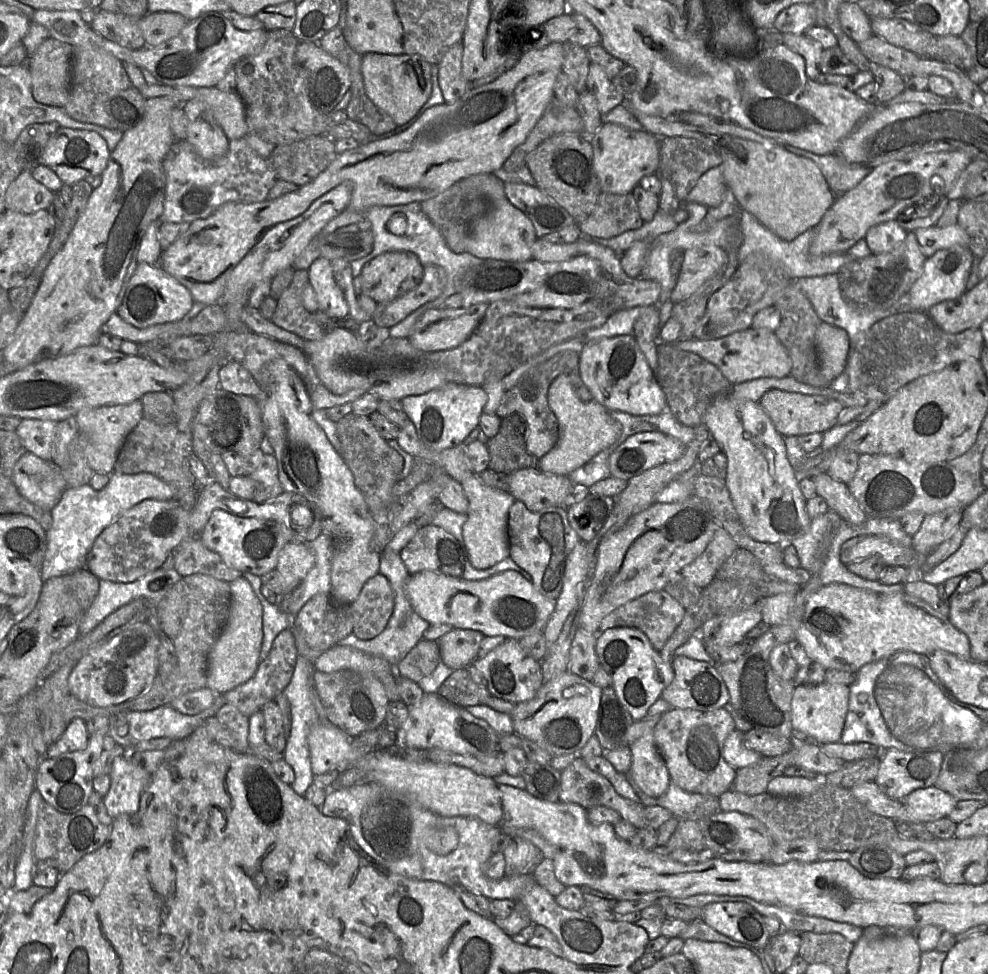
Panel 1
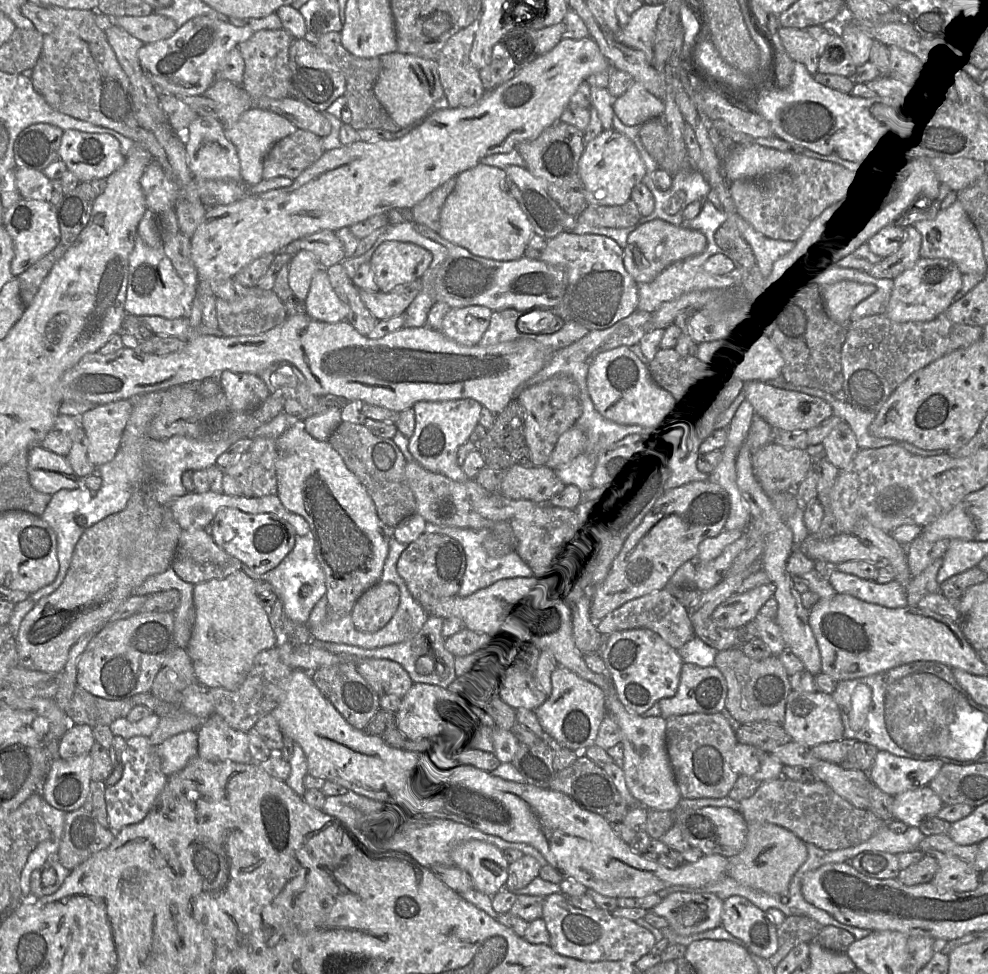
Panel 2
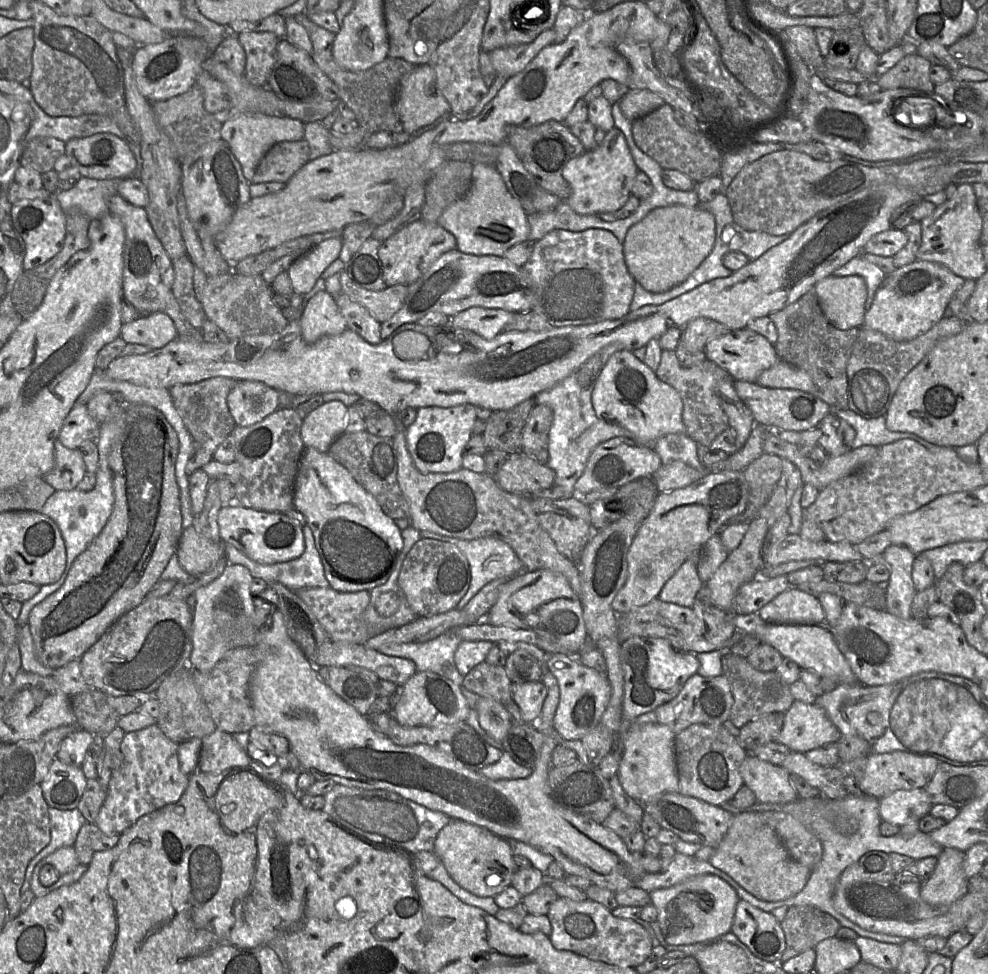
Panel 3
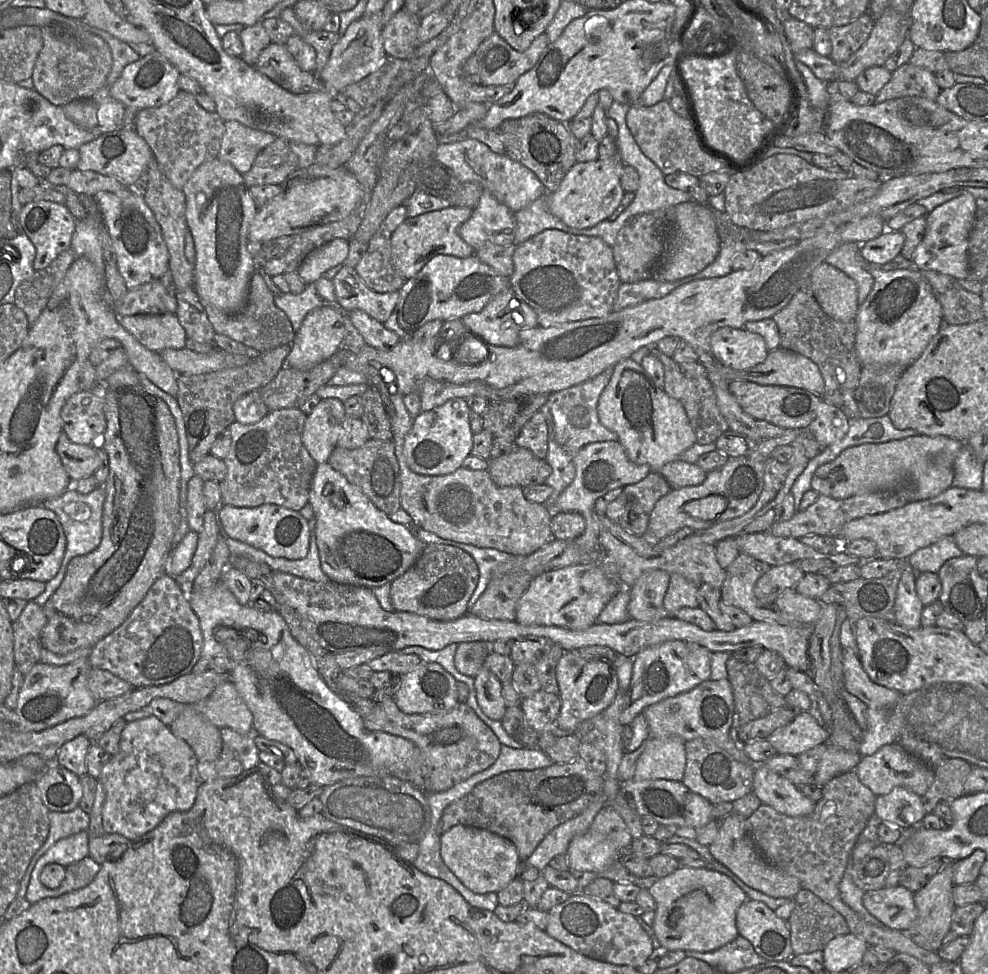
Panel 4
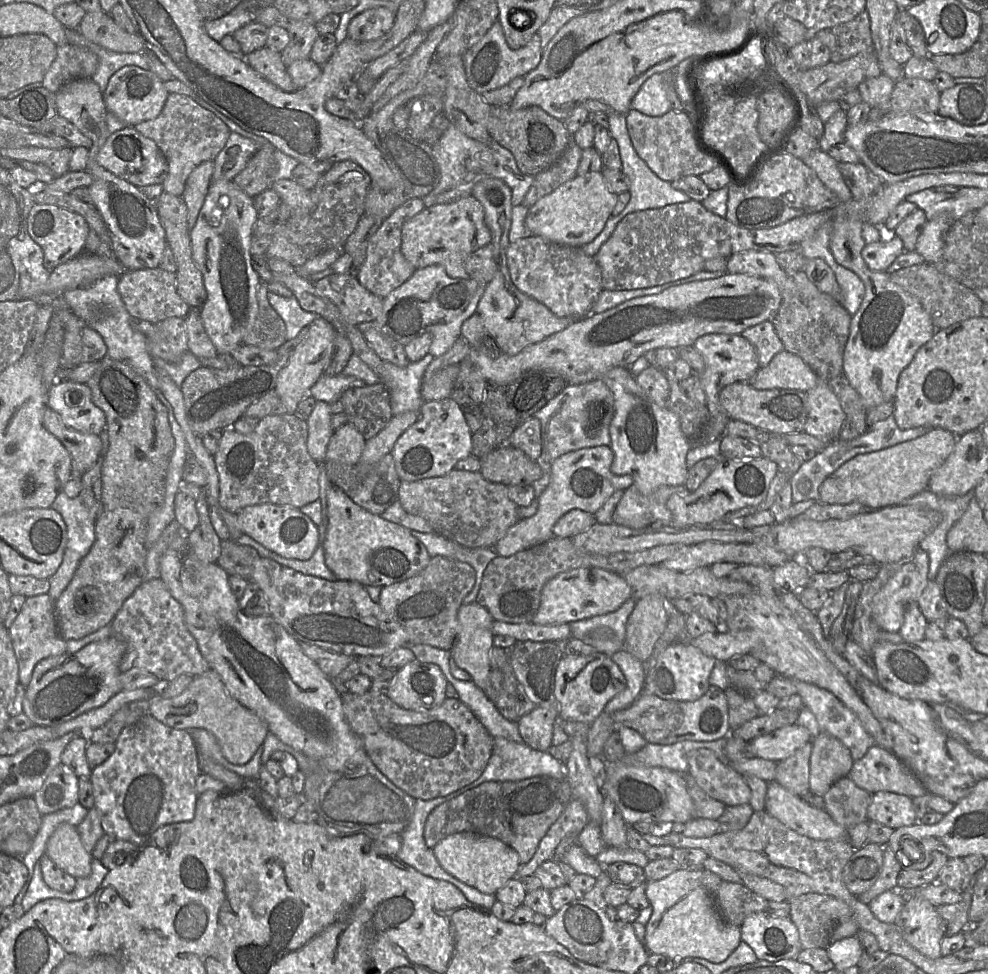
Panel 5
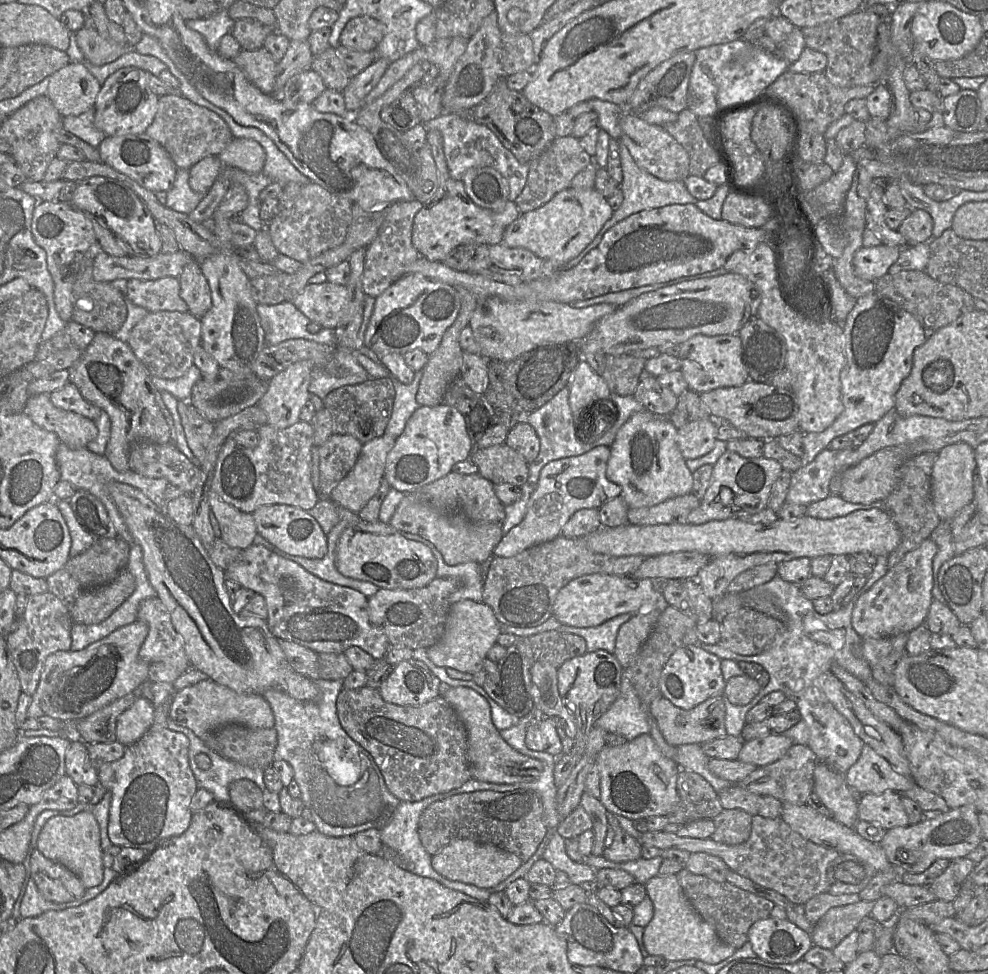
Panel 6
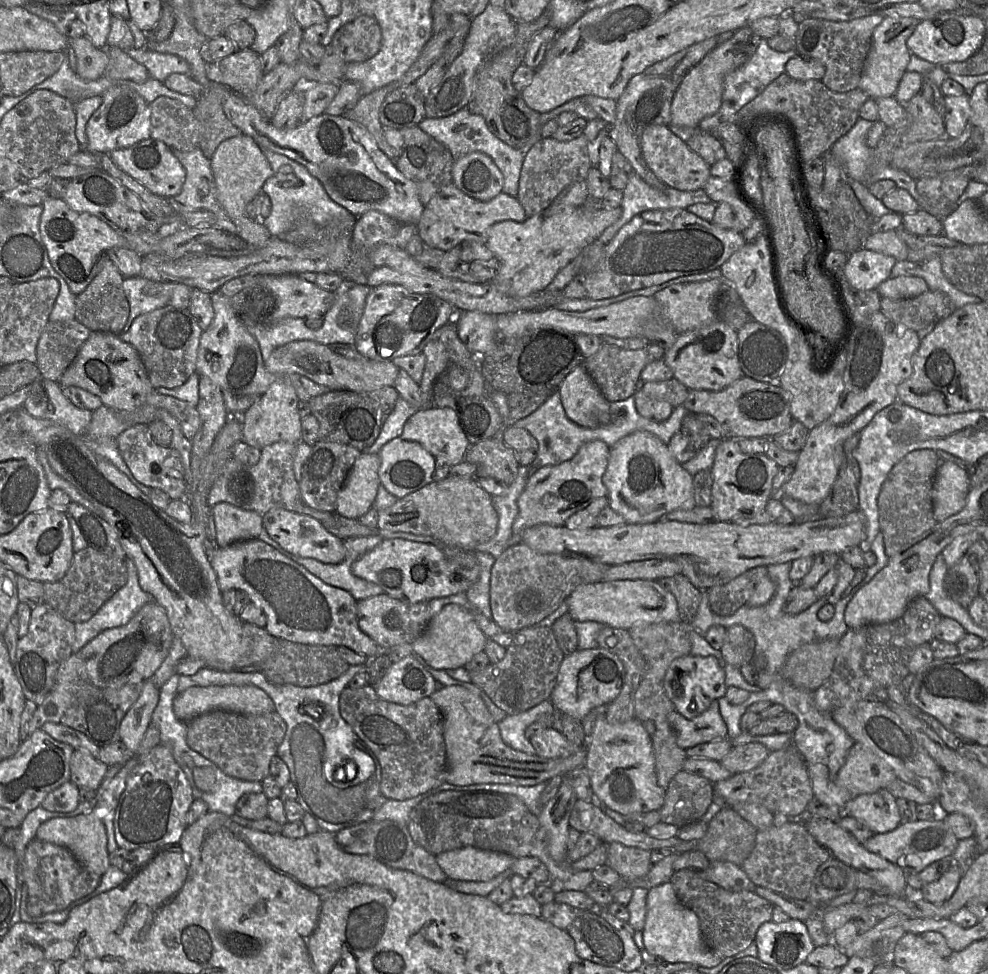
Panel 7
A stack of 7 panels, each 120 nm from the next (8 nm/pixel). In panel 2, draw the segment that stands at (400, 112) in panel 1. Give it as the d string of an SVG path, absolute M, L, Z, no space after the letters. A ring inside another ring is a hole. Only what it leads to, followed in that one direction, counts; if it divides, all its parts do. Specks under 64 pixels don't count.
M398 52L379 58L381 70L374 84L377 99L400 128L419 124L434 111L432 106L444 95L436 61Z

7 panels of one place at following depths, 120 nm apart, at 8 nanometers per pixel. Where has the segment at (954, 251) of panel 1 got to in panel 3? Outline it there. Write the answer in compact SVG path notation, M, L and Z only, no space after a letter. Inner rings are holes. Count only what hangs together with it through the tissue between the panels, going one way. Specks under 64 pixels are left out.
M915 260L896 268L876 291L873 302L865 312L864 326L880 331L886 336L906 341L927 332L946 315L946 307L965 279L941 264Z

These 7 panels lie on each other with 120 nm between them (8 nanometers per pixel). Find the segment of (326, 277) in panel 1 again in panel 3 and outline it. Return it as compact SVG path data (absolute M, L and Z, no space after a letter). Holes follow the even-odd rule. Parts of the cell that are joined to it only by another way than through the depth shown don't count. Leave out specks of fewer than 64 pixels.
M326 290L311 297L300 316L301 334L308 343L314 343L324 336L338 335L348 326L336 299Z

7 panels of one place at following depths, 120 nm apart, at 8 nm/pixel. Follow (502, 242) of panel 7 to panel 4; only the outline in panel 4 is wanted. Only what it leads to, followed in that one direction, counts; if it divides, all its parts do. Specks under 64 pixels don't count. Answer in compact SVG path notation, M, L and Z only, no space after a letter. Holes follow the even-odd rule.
M618 148L617 154L607 160L598 158L590 162L576 162L564 176L559 188L552 193L547 193L549 211L568 227L574 229L592 228L608 219L620 205L625 193L621 186L624 165L618 154Z

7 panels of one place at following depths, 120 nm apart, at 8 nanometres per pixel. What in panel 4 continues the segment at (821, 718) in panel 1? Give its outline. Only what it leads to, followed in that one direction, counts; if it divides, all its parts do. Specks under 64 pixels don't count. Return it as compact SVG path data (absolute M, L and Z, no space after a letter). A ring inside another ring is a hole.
M798 711L794 719L773 732L766 740L778 754L798 756L818 745L828 743L830 733L809 711Z

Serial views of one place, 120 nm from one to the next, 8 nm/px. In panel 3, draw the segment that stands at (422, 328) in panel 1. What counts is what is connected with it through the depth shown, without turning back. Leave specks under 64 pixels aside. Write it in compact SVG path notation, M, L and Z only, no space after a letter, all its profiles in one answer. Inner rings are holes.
M471 307L450 317L457 329L472 331L491 340L504 331L514 313L500 308Z

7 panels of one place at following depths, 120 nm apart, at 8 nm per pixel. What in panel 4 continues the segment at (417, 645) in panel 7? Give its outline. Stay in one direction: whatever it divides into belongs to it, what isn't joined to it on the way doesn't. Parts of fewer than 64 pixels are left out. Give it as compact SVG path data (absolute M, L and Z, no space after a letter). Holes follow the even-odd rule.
M481 665L474 677L477 702L483 713L493 720L502 720L506 705L501 694L502 683L488 668Z

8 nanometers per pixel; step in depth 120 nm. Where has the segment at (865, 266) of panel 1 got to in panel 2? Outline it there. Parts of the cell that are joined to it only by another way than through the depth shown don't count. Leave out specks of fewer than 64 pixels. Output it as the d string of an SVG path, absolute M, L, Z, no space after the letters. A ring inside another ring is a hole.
M915 226L906 228L906 240L899 250L877 262L869 274L875 278L895 279L911 268L920 258L922 238Z

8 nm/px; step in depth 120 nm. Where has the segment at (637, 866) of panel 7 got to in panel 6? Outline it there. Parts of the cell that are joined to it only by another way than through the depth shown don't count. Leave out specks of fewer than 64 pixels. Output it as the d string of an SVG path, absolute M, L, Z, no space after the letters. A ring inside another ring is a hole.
M608 812L608 831L603 856L613 862L628 862L642 857L642 846L620 826L617 815Z

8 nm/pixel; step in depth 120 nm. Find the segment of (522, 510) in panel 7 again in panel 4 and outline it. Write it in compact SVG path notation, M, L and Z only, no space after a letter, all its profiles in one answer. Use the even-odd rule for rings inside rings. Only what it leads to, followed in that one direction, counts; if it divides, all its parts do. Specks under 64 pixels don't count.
M619 441L596 442L586 445L579 451L574 463L576 476L558 497L551 518L558 513L577 512L581 514L585 519L586 529L575 542L586 553L598 552L599 525L598 514L595 511L596 500L614 489L640 482L652 472L652 469L647 465L632 463Z

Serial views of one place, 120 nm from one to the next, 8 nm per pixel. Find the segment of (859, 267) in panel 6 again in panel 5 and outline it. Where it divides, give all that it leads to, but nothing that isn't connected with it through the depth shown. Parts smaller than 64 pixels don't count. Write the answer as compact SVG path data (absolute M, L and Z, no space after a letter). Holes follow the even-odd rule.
M883 233L881 240L865 245L861 255L871 270L886 271L903 251L904 245L900 237Z

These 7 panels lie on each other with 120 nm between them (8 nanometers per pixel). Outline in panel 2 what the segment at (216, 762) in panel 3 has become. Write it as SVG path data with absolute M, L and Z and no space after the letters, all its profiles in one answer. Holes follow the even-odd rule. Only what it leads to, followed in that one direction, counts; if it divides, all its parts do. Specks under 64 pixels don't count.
M212 713L197 730L198 754L200 758L219 762L252 762L249 737L246 732L233 729L218 714Z

